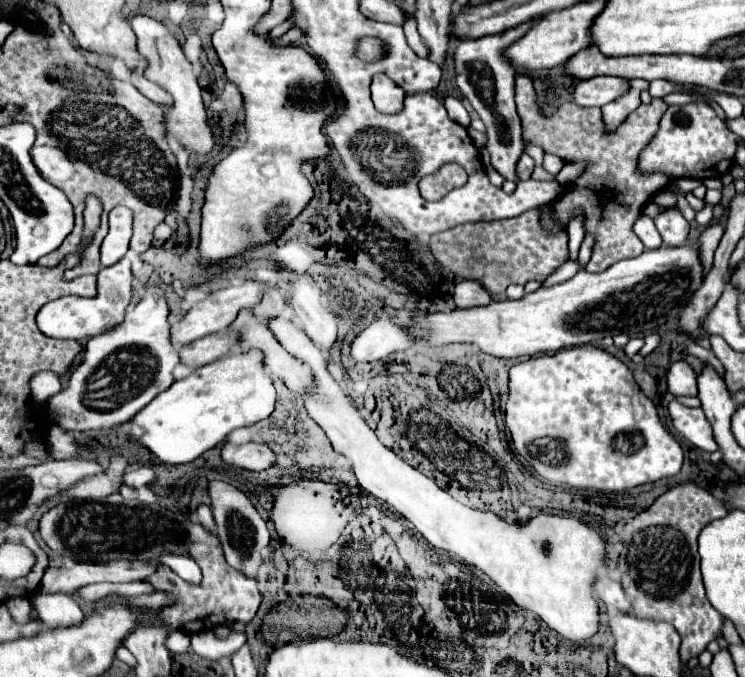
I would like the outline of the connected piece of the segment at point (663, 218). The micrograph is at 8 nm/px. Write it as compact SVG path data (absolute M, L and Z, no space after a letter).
M670 206L670 208L662 210L654 218L654 222L656 222L656 228L658 228L658 232L660 232L660 236L662 236L666 246L680 246L680 242L686 242L690 224L676 210L676 206Z

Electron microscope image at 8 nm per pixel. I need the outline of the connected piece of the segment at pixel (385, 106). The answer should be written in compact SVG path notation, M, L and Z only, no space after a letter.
M376 74L372 80L374 106L384 114L398 114L404 108L406 92L394 84L386 74Z

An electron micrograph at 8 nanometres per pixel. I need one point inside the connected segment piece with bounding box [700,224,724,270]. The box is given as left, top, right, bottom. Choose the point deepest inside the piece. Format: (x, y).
(709, 240)

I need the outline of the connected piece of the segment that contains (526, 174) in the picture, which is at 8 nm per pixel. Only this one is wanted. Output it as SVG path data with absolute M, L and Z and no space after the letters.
M522 154L520 162L518 162L518 176L520 180L528 180L534 172L534 160L528 154Z

